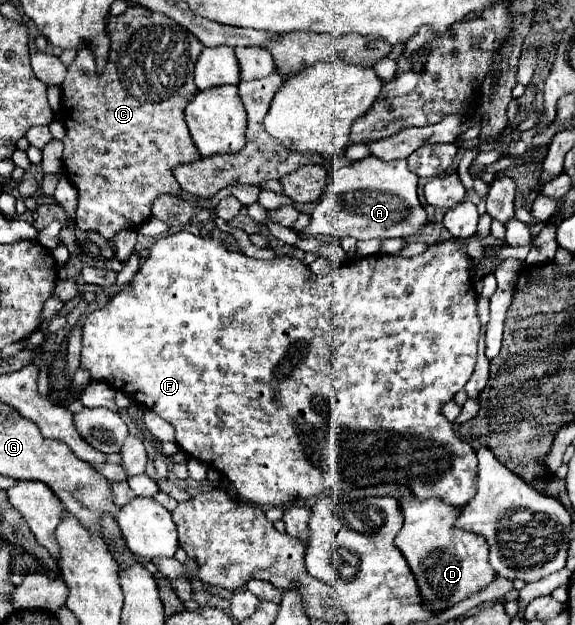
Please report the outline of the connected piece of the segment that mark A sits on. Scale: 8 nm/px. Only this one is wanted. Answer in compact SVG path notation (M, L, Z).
M371 155L335 171L333 183L315 205L305 233L339 239L347 235L355 239L413 239L421 233L419 219L427 219L427 213L417 199L417 175L407 169L407 161L381 161Z

